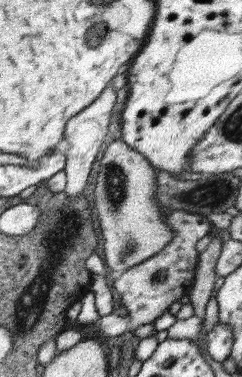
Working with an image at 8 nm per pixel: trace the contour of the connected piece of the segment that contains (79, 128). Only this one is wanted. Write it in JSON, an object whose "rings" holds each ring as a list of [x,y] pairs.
{"rings":[[[113,81],[107,86],[92,104],[89,104],[84,110],[75,114],[66,123],[63,139],[66,142],[64,148],[65,167],[64,172],[67,174],[67,185],[65,191],[70,198],[77,197],[82,194],[82,190],[86,188],[86,182],[90,178],[92,166],[100,154],[100,148],[104,144],[104,137],[108,134],[108,124],[110,124],[110,112],[116,104],[116,90],[114,90]]]}

